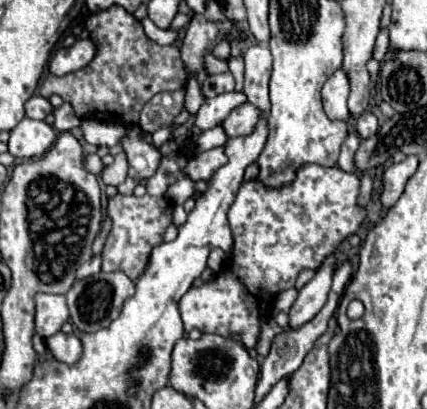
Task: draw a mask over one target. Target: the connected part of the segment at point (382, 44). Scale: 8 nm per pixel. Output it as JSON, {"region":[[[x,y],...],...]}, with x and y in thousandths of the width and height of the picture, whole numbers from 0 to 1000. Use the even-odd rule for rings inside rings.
{"region":[[[892,71],[888,86],[883,86],[883,105],[878,105],[874,139],[878,139],[883,149],[897,149],[906,120],[911,120],[911,76],[906,76],[906,71]]]}

